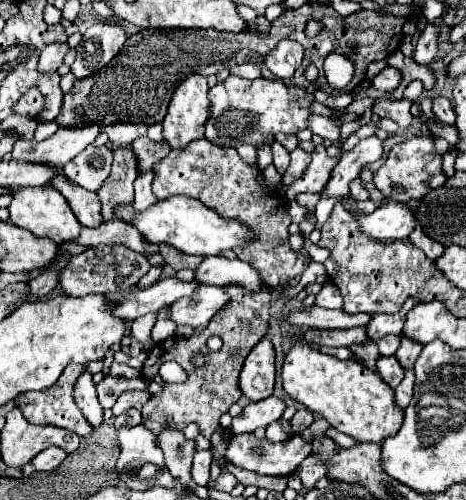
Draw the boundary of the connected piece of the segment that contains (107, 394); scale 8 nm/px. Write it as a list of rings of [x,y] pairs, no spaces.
[[[106,375],[98,385],[98,401],[104,409],[112,409],[114,401],[118,401],[118,397],[126,391],[134,391],[134,389],[146,389],[146,379],[138,377],[138,379],[126,379],[126,377],[116,377],[116,375]]]

